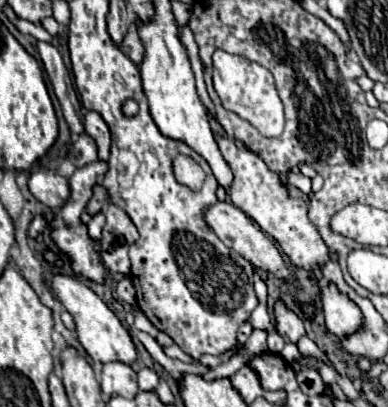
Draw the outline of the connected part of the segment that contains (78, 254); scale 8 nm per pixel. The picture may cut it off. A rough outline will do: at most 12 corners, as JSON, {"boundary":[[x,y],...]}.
{"boundary":[[102,160],[70,176],[50,238],[76,276],[104,284],[100,240],[80,220]]}

